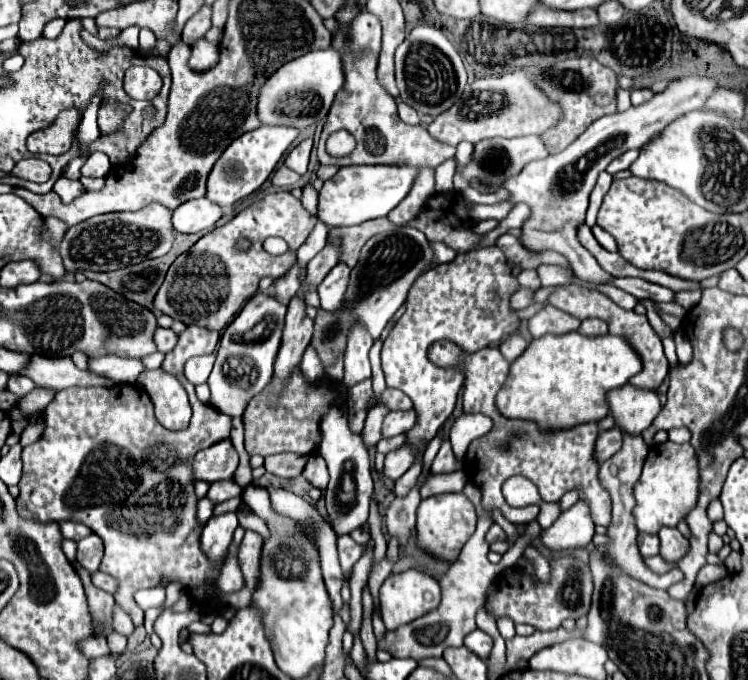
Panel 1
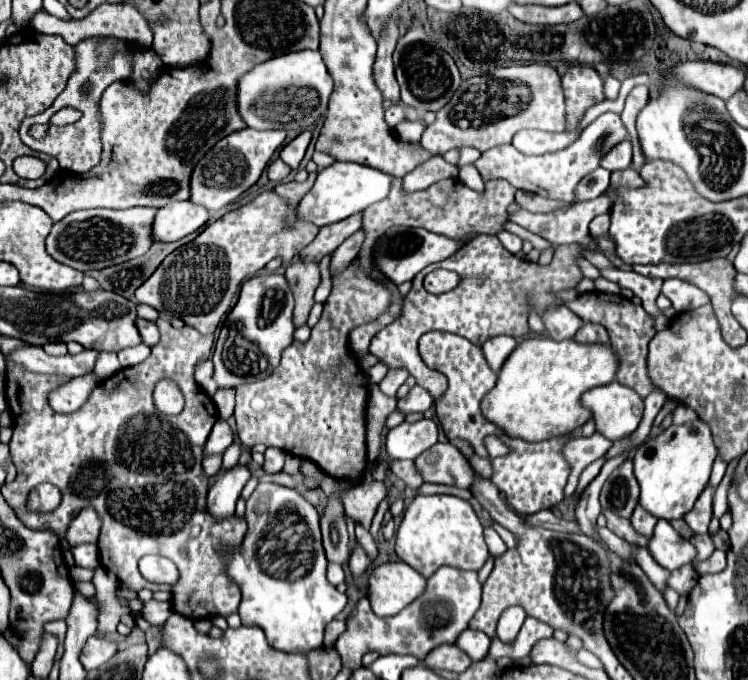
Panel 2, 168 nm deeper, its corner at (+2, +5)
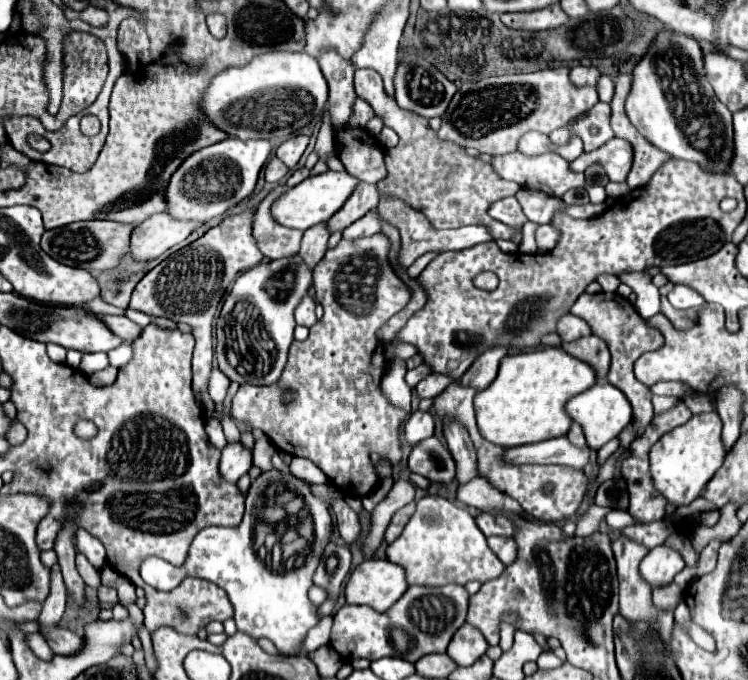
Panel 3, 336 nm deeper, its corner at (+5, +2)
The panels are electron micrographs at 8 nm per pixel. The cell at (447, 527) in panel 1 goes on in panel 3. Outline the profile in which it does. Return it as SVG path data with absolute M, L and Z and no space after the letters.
M426 495L418 501L416 513L406 523L402 535L388 545L386 555L388 561L404 569L408 585L442 587L446 583L484 583L500 577L506 569L506 565L488 547L486 537L478 529L470 511L438 495Z

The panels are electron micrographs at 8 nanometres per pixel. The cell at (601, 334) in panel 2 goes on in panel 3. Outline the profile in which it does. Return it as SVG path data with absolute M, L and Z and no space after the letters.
M590 335L590 337L582 337L574 343L562 343L562 349L568 355L588 363L594 369L598 381L606 379L606 373L610 367L610 353L602 339L598 339L596 335Z

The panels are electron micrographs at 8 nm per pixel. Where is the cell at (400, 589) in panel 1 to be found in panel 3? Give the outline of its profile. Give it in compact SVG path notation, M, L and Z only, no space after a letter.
M368 559L360 563L346 583L344 595L350 605L368 605L384 611L408 589L404 569L388 559Z

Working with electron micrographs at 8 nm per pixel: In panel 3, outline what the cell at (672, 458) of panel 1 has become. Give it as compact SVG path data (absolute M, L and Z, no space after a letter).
M716 411L692 415L684 425L668 431L658 439L658 443L650 451L650 471L654 479L654 487L670 501L680 505L692 503L700 497L706 483L714 477L714 473L722 467L726 449L722 443L722 419Z

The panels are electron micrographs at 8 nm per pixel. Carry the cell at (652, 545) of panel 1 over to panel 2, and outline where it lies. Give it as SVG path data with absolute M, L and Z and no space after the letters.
M637 506L637 510L631 516L631 526L637 530L637 534L651 538L655 524L657 524L657 518L653 518L649 512L645 512L645 510L641 510L641 506Z

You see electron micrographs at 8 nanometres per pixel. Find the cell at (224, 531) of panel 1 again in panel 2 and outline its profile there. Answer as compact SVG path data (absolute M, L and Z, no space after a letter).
M235 466L217 478L207 496L207 510L215 520L227 520L235 514L235 504L249 476L251 474L245 466Z

